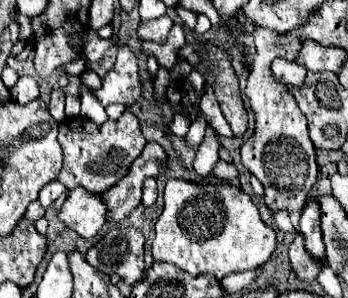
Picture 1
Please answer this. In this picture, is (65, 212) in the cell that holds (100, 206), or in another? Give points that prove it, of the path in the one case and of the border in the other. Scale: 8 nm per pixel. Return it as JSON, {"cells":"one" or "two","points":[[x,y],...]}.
{"cells":"one","points":[[92,211]]}

